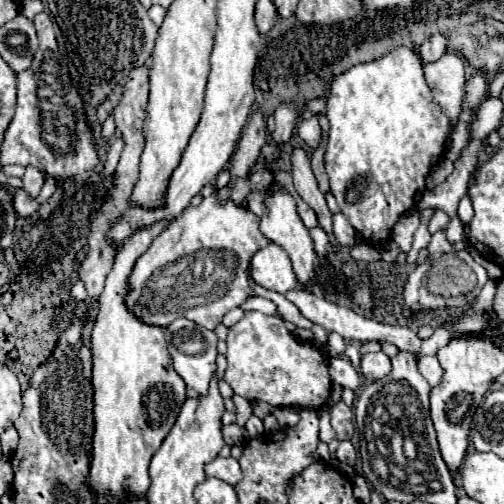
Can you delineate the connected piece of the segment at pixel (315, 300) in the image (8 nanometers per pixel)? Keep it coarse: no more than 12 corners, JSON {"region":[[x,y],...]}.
{"region":[[306,289],[286,299],[312,323],[346,341],[394,343],[416,353],[408,327],[378,323]]}

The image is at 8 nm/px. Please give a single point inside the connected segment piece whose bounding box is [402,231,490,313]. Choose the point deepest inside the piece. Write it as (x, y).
(443, 281)

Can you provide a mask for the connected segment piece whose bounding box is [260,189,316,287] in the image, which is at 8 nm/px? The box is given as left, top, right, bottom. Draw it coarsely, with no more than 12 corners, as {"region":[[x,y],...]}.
{"region":[[288,191],[270,193],[260,231],[280,245],[302,287],[314,243]]}

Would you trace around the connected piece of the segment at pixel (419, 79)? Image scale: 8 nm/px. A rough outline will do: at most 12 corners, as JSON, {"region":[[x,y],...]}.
{"region":[[398,47],[330,87],[330,191],[372,247],[452,121]]}

